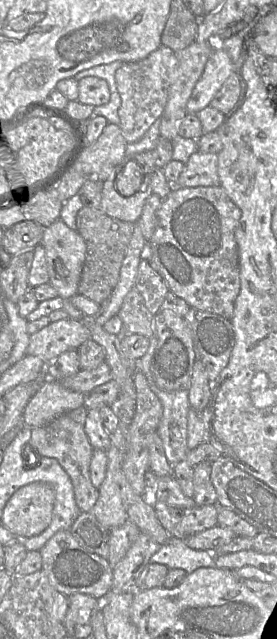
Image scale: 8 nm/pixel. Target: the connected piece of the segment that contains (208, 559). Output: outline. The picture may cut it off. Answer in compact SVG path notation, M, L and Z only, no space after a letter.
M170 538L151 557L150 563L158 563L169 569L182 569L187 574L199 568L216 567L215 556L212 552L190 548L184 540Z

